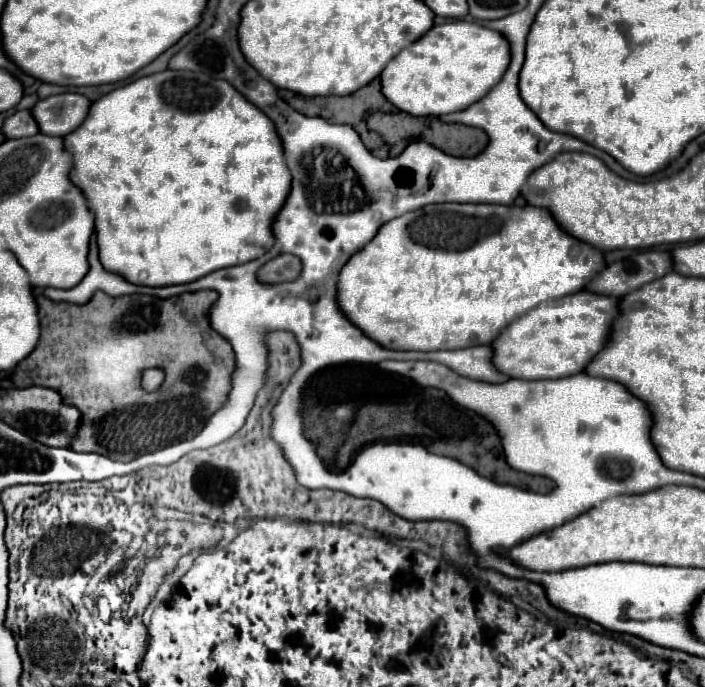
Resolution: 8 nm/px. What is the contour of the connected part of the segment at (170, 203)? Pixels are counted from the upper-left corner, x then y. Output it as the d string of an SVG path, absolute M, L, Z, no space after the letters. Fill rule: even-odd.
M164 70L150 76L142 76L98 98L96 102L92 102L86 118L88 120L82 122L78 130L64 136L64 148L72 154L74 160L70 170L70 180L82 190L88 208L94 214L100 264L104 266L104 270L110 270L138 286L186 284L218 268L250 262L262 256L274 244L274 236L270 234L270 222L274 222L274 214L282 208L282 202L286 202L286 194L290 192L290 170L286 170L286 162L282 158L282 146L278 146L278 134L274 134L274 124L256 106L250 106L246 98L242 98L242 94L234 90L234 86L210 78L208 74L202 72Z

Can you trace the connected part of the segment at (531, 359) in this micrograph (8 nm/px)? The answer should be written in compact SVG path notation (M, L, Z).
M578 292L556 298L554 302L542 302L542 306L528 310L498 334L490 344L492 364L502 374L522 380L562 378L582 372L606 344L610 326L616 318L616 302L616 298L592 292Z

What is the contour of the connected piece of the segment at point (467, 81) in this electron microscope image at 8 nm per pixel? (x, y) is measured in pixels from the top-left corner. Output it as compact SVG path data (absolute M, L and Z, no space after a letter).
M444 22L444 24L438 24L438 26L432 26L422 38L418 38L416 42L412 42L408 48L404 48L400 54L396 54L392 60L390 60L390 66L386 66L380 74L380 80L382 80L382 94L400 110L412 114L412 116L444 116L444 114L450 114L450 112L458 112L458 110L464 110L466 106L478 102L478 98L482 98L482 94L486 94L492 86L496 86L500 82L500 78L504 76L506 68L510 64L510 44L502 38L502 34L490 30L490 28L484 28L484 26L478 26L474 22Z

